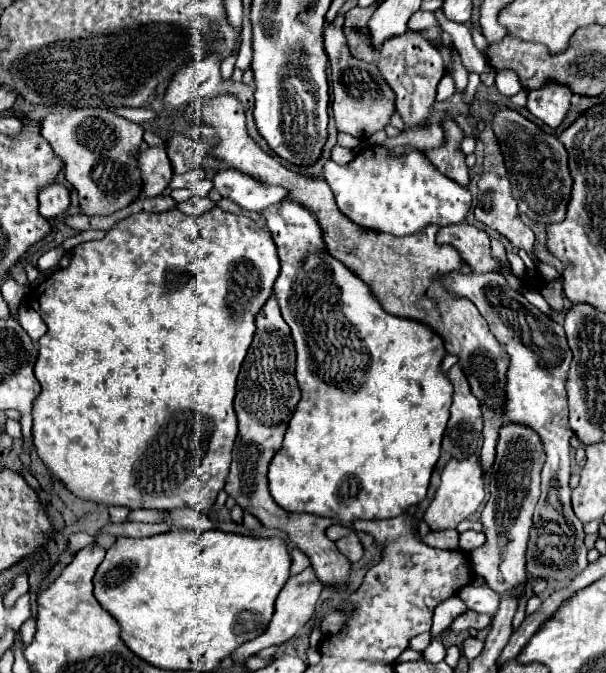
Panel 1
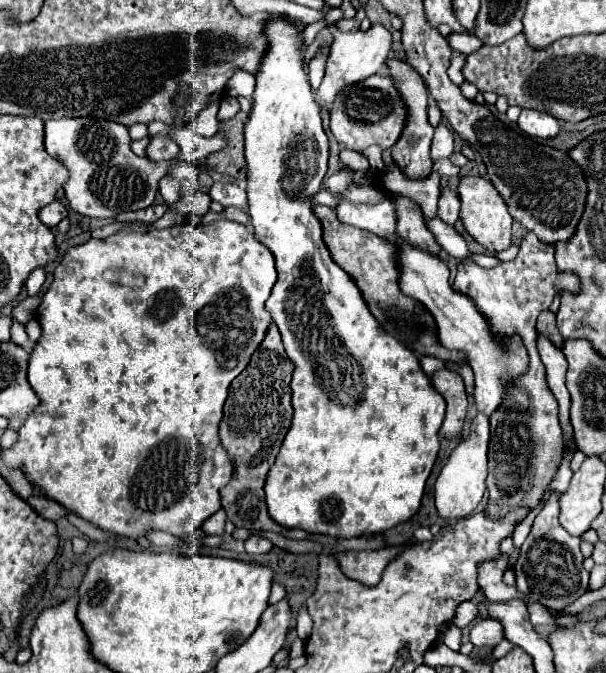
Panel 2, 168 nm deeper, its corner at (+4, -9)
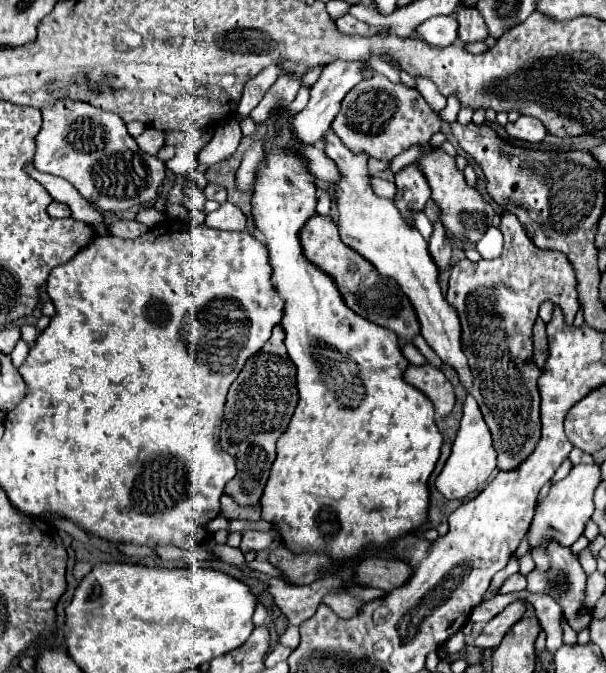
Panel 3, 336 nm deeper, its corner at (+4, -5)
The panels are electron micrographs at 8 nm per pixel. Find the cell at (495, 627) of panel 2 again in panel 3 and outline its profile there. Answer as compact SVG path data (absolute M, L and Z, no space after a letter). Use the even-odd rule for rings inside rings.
M514 601L510 603L502 613L498 613L494 619L490 619L486 623L486 627L482 629L482 633L478 637L466 636L465 642L468 646L480 647L480 649L488 649L488 647L496 647L500 645L502 637L506 635L506 631L516 623L520 621L524 613L524 603L522 601Z

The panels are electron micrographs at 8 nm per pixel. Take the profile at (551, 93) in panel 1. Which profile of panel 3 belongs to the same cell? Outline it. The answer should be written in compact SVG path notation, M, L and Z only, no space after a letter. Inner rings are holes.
M522 115L516 123L508 123L506 131L514 139L532 141L532 143L538 143L548 135L544 125L540 125L540 121L536 121L536 117L528 117L528 115Z

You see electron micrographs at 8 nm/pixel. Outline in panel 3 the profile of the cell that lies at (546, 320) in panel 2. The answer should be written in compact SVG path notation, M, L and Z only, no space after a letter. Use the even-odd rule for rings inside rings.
M538 317L534 325L534 363L544 367L548 361L548 339L546 339L546 323Z

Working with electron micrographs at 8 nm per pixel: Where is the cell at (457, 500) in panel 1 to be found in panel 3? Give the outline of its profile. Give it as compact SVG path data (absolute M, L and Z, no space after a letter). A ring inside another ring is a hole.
M468 395L466 403L464 403L464 417L460 421L460 429L458 429L458 435L452 445L452 455L448 457L442 473L436 479L436 489L450 501L454 501L454 499L462 501L470 493L480 491L494 469L496 469L496 451L492 447L492 437L490 437L488 425L476 405L476 399L472 395Z

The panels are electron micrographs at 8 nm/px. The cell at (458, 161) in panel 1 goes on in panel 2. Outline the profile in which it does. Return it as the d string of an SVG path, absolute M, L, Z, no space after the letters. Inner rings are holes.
M444 189L438 201L438 217L448 223L454 225L458 219L458 211L460 211L460 199L456 193L452 193L450 189Z

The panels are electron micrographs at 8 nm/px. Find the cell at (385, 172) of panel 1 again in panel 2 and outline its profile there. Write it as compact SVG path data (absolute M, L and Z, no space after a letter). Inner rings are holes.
M340 201L336 215L342 223L370 231L378 237L392 237L396 233L396 209L392 201L382 201L376 205L354 205Z

